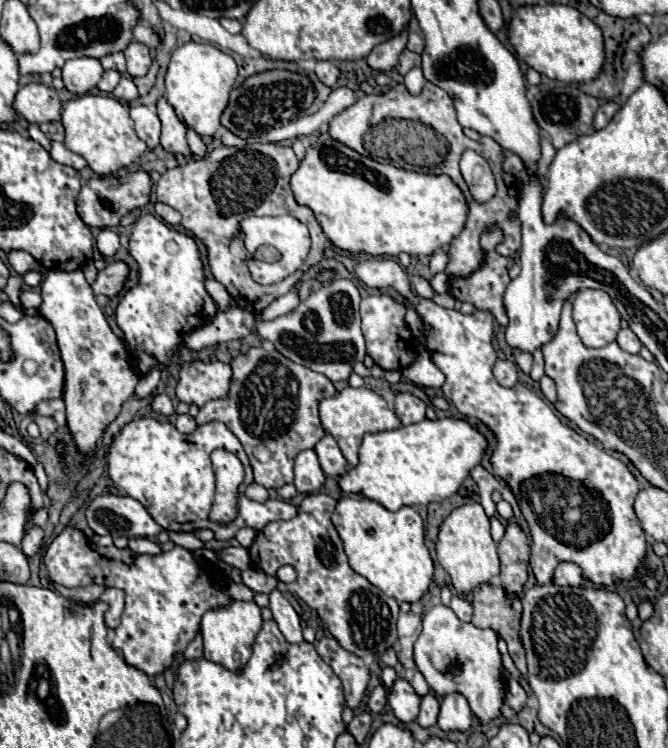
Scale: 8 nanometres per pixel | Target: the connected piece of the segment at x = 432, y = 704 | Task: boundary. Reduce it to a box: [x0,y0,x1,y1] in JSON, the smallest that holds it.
[416,693,440,727]

